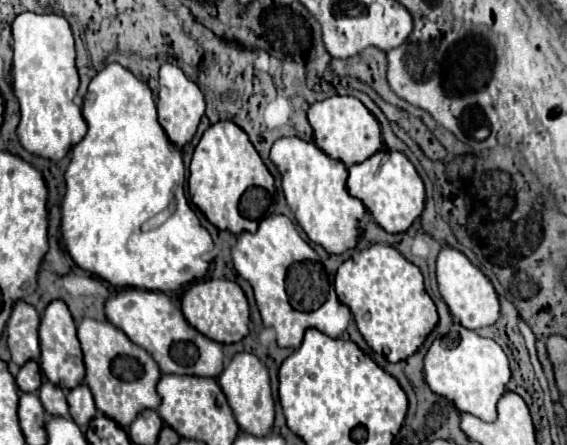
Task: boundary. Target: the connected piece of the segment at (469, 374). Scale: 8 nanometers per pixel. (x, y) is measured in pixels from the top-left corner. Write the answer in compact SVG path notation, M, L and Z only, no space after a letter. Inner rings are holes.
M456 322L446 336L436 338L428 348L424 356L424 378L434 394L448 398L460 412L494 422L496 404L510 380L510 366L504 350L492 338L482 338Z

